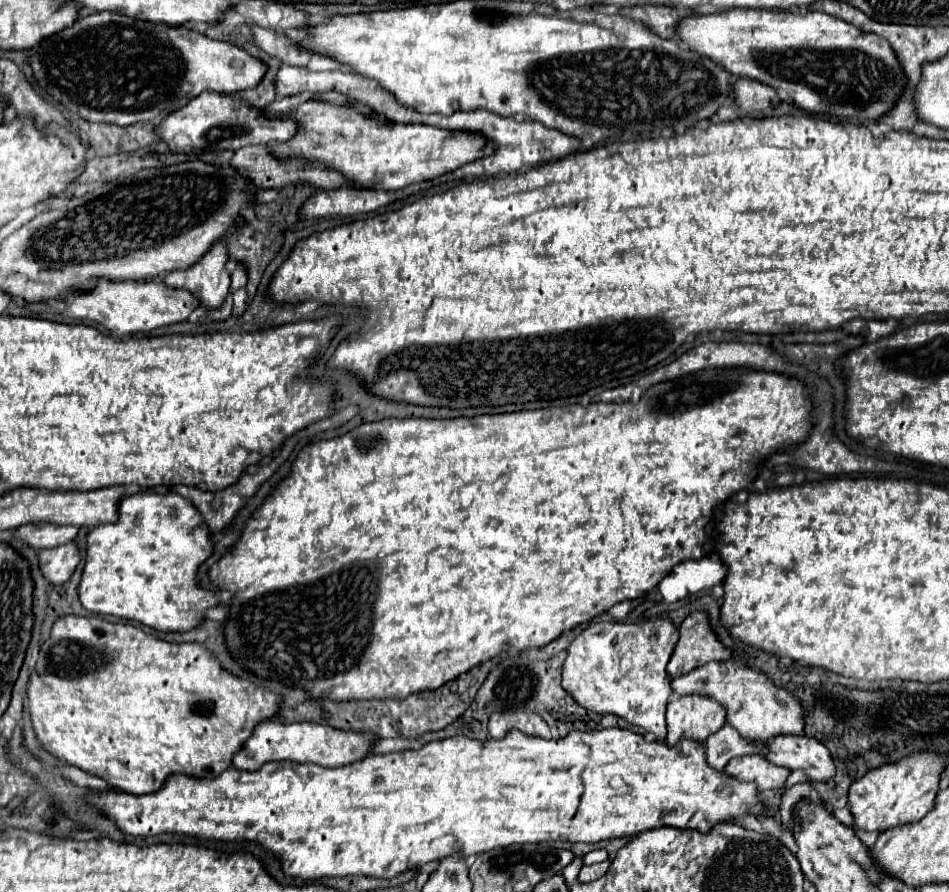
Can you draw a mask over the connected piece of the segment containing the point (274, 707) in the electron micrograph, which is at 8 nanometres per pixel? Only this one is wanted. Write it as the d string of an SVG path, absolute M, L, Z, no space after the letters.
M68 615L68 617L60 617L54 623L54 629L50 633L50 675L48 677L34 677L34 691L28 693L30 699L30 715L34 721L34 731L40 739L40 743L44 745L46 751L50 751L56 759L74 765L78 769L84 769L92 775L98 775L106 781L110 781L112 785L116 785L118 789L132 793L132 795L148 795L154 793L158 789L162 789L164 781L178 773L178 775L190 775L190 777L198 777L198 779L210 779L210 777L218 777L222 771L232 767L232 757L236 755L236 751L242 749L242 745L246 743L246 739L254 733L254 727L266 719L274 719L278 715L282 697L274 691L268 691L264 687L256 687L250 681L244 681L240 677L230 675L218 661L216 657L200 643L168 643L162 641L154 635L144 633L142 629L134 627L134 625L126 625L126 623L110 623L104 621L100 617L76 617L76 615Z

